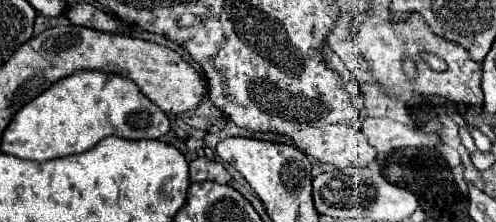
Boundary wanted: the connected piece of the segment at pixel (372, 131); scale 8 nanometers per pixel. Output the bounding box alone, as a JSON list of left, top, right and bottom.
[361,117,441,153]

